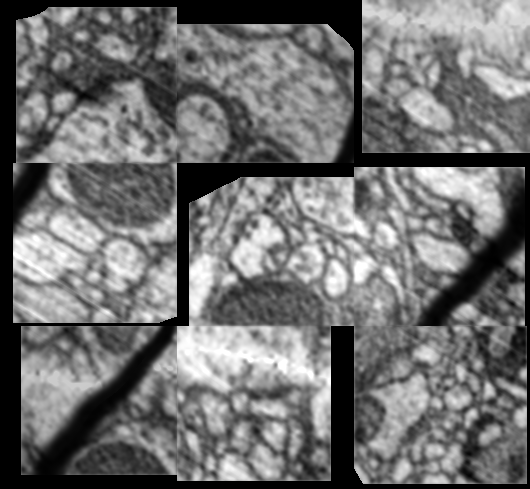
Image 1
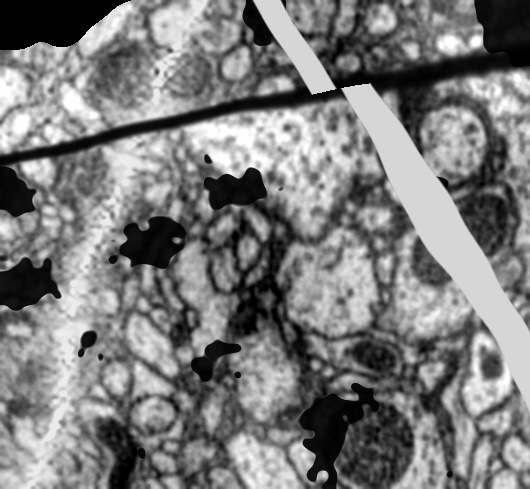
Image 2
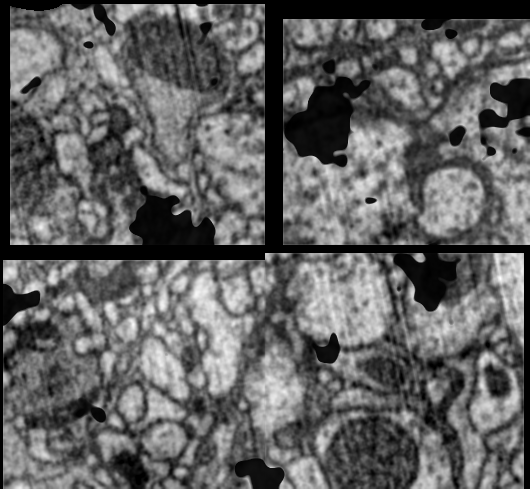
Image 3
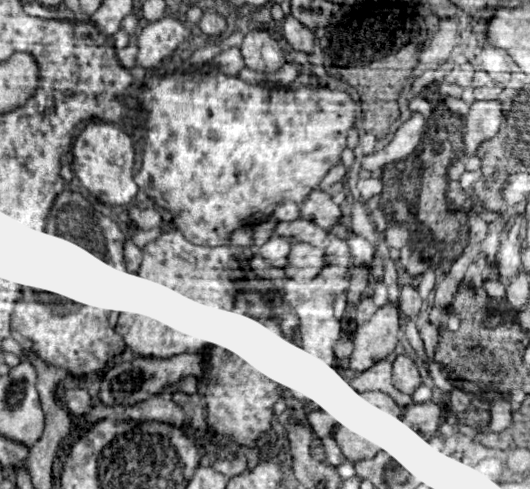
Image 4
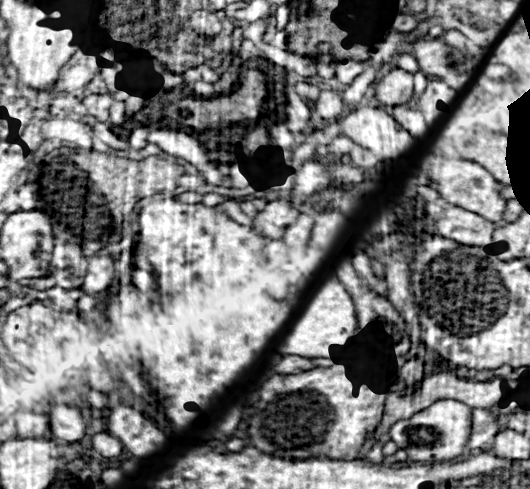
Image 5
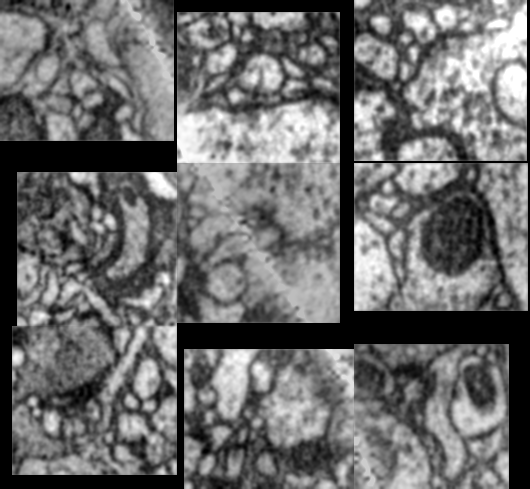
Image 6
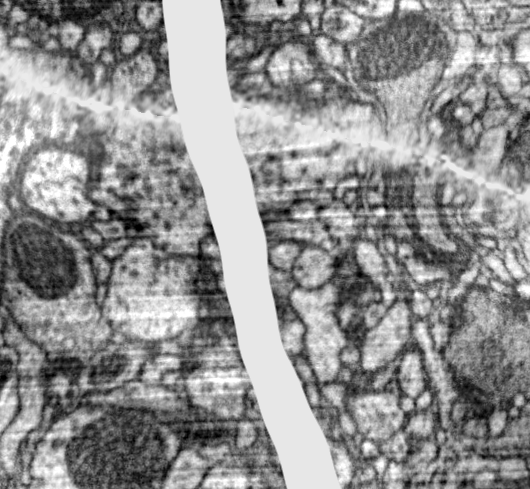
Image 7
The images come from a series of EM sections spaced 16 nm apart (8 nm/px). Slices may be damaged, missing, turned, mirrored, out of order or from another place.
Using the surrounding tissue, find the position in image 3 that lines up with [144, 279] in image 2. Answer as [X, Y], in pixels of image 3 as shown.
[159, 306]

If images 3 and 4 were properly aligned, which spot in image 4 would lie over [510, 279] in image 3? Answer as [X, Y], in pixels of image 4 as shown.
[0, 293]

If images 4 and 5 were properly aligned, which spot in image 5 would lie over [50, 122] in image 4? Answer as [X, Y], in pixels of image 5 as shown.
[186, 470]

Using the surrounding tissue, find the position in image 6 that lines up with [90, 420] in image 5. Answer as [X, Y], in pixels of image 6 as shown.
[358, 17]

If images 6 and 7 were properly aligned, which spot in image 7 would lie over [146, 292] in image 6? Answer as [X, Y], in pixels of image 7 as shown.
[420, 265]

